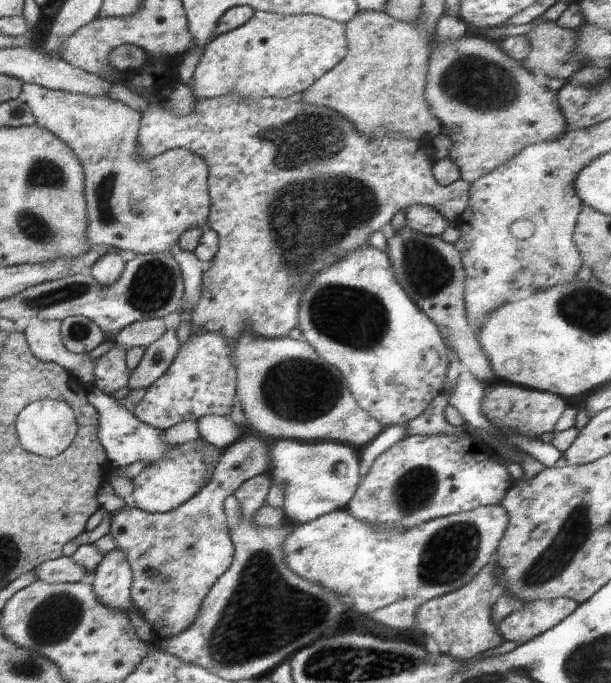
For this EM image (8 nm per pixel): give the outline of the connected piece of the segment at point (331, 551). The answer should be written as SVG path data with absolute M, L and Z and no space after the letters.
M501 504L480 505L425 522L409 531L380 531L367 522L357 521L344 508L296 525L284 539L281 553L292 572L334 592L347 608L360 614L372 614L404 597L413 596L425 603L467 585L496 554L508 525L509 514Z

